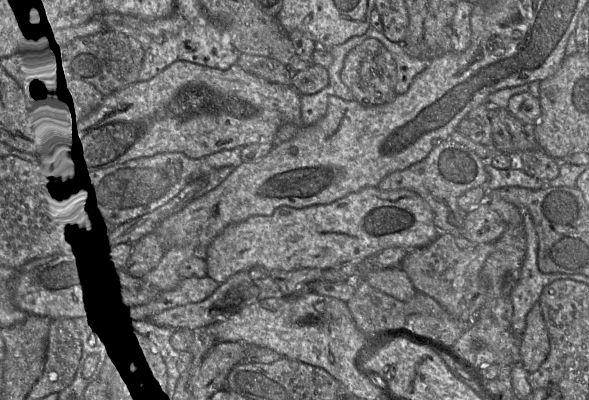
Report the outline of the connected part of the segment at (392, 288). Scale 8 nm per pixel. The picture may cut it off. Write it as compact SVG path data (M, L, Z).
M401 267L369 268L365 272L364 279L371 287L400 301L408 301L417 293L408 275Z

